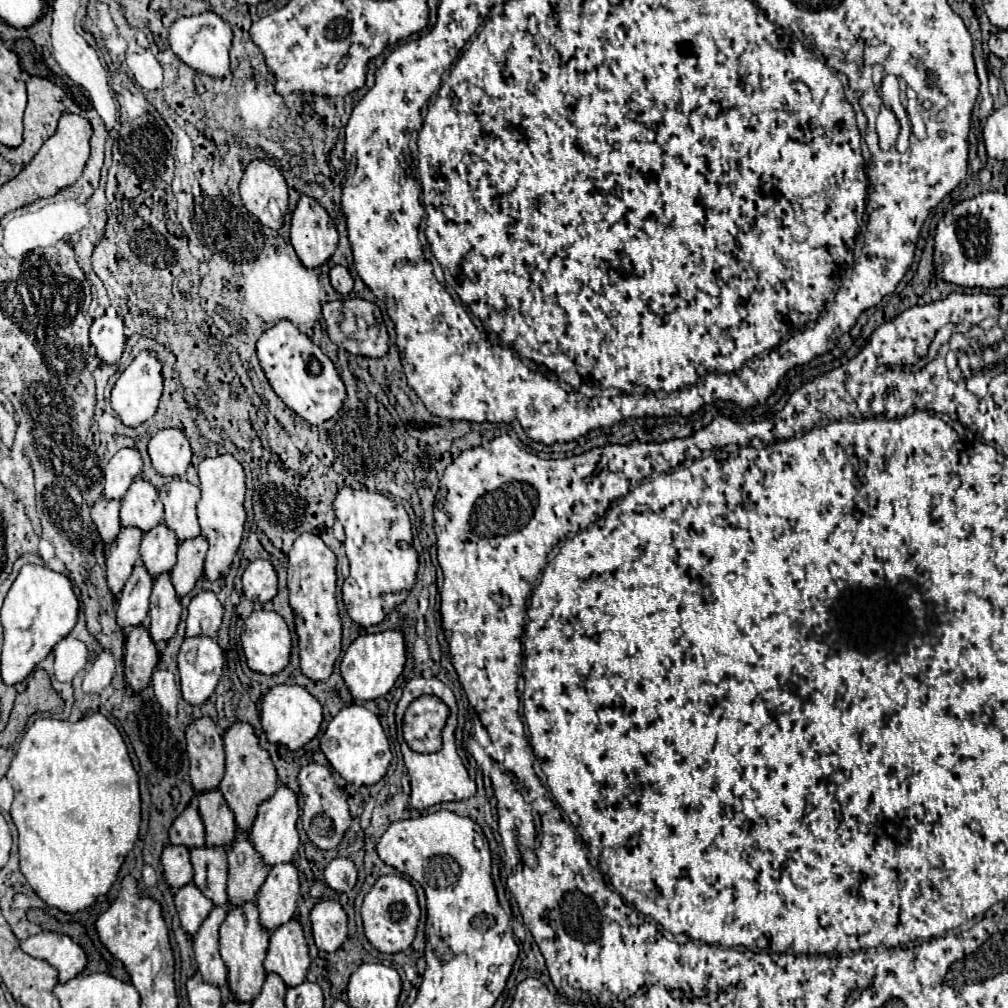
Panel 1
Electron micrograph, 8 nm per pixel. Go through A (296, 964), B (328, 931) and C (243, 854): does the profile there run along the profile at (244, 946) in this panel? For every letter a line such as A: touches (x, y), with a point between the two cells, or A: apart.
A: touches (265, 955)
B: apart
C: touches (242, 905)

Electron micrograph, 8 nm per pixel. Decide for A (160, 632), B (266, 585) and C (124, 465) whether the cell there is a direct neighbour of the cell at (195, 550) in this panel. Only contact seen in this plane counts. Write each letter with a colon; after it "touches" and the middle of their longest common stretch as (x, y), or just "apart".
A: touches (173, 586)
B: apart
C: apart

